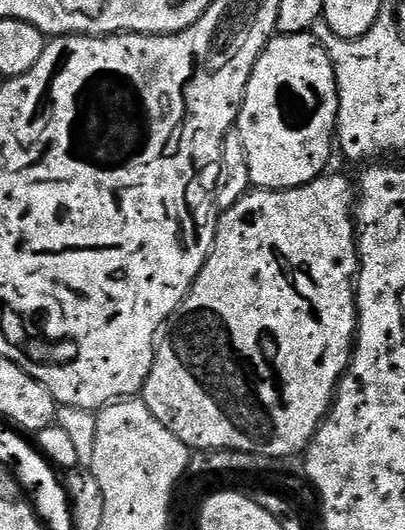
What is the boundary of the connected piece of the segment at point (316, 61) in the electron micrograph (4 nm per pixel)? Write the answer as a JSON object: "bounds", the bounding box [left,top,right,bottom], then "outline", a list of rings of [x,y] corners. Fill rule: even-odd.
{"bounds":[235,32,337,190],"outline":[[[311,32],[273,36],[250,74],[240,117],[236,119],[235,127],[246,150],[246,166],[250,166],[251,187],[256,190],[279,190],[297,188],[315,180],[327,169],[324,167],[332,156],[332,148],[334,152],[337,118],[336,71],[328,51]]]}

